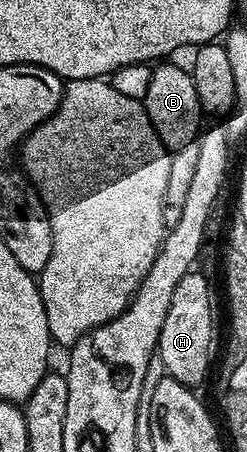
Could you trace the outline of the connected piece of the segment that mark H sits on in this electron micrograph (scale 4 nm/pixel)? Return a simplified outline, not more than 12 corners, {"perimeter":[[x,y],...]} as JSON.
{"perimeter":[[191,271],[176,283],[157,360],[191,387],[214,357],[214,293]]}

